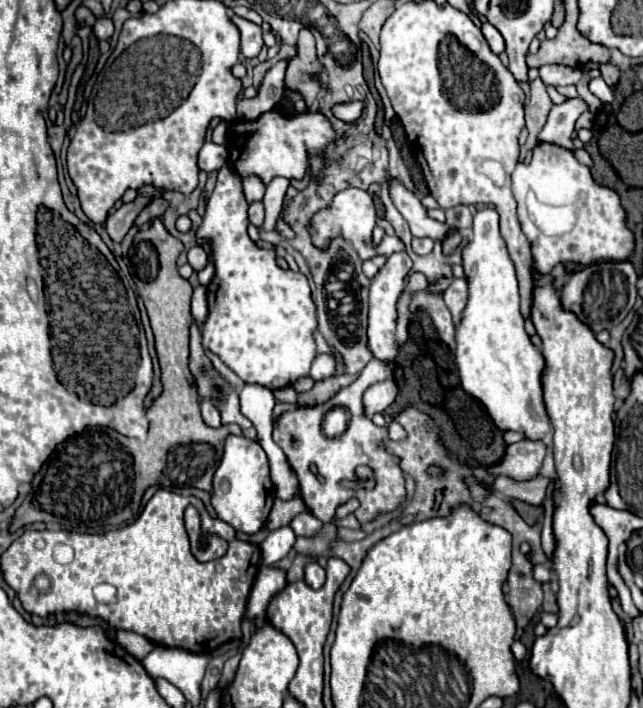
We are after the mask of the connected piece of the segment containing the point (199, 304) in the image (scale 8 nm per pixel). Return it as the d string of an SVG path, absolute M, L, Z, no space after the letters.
M194 288L194 296L192 296L192 316L198 324L198 328L202 330L206 318L208 318L208 306L206 306L206 288Z

